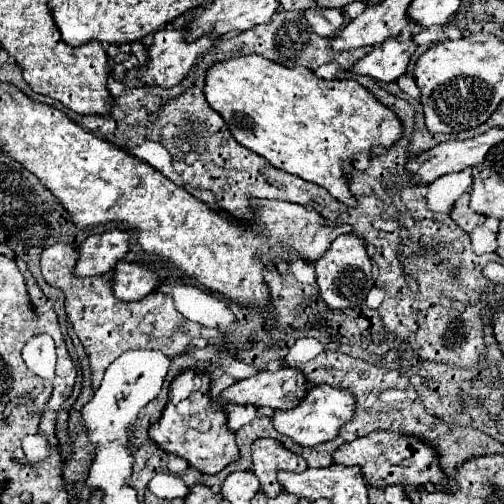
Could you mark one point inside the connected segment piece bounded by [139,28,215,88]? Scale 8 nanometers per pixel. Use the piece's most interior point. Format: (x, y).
(170, 58)

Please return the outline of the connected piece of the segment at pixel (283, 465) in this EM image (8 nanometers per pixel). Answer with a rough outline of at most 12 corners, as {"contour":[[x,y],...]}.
{"contour":[[273,438],[255,440],[251,470],[261,492],[283,492],[279,470],[303,472],[307,462]]}

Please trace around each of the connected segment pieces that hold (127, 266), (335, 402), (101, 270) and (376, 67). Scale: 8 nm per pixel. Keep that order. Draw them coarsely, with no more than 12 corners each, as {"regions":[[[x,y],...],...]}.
{"regions":[[[119,262],[113,292],[141,300],[159,286],[149,266]],[[315,386],[271,420],[297,444],[335,440],[355,412],[351,390]],[[123,230],[89,236],[75,276],[107,274],[129,252]],[[391,38],[351,66],[351,72],[393,82],[405,74],[415,48]]]}

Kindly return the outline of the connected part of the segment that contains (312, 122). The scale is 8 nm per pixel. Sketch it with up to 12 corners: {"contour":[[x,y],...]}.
{"contour":[[213,64],[235,140],[355,206],[345,170],[401,122],[355,80]]}

